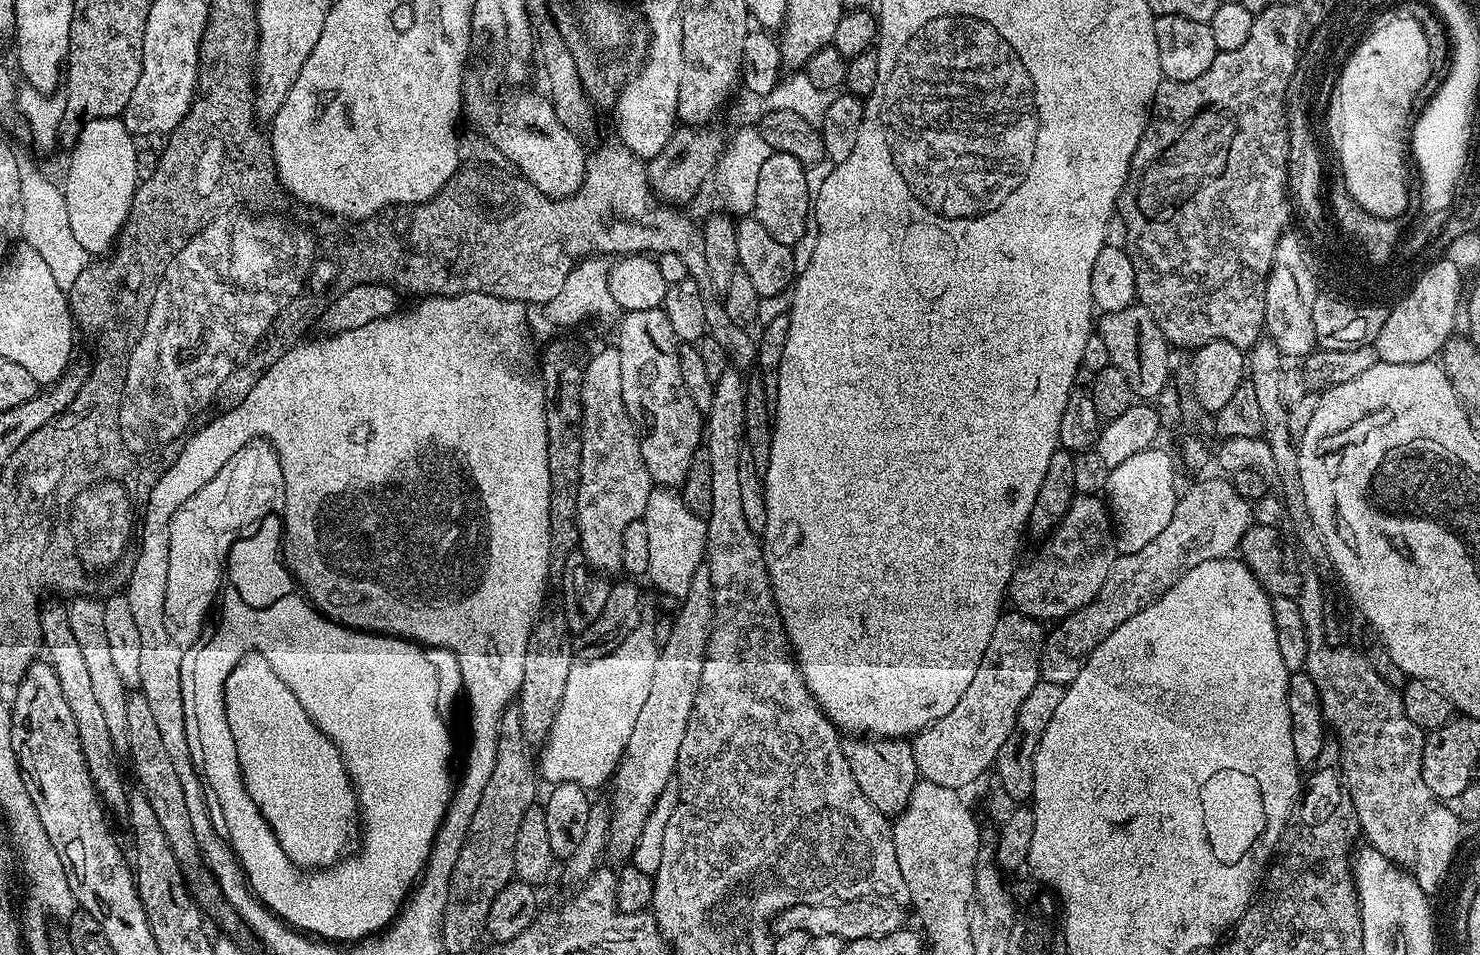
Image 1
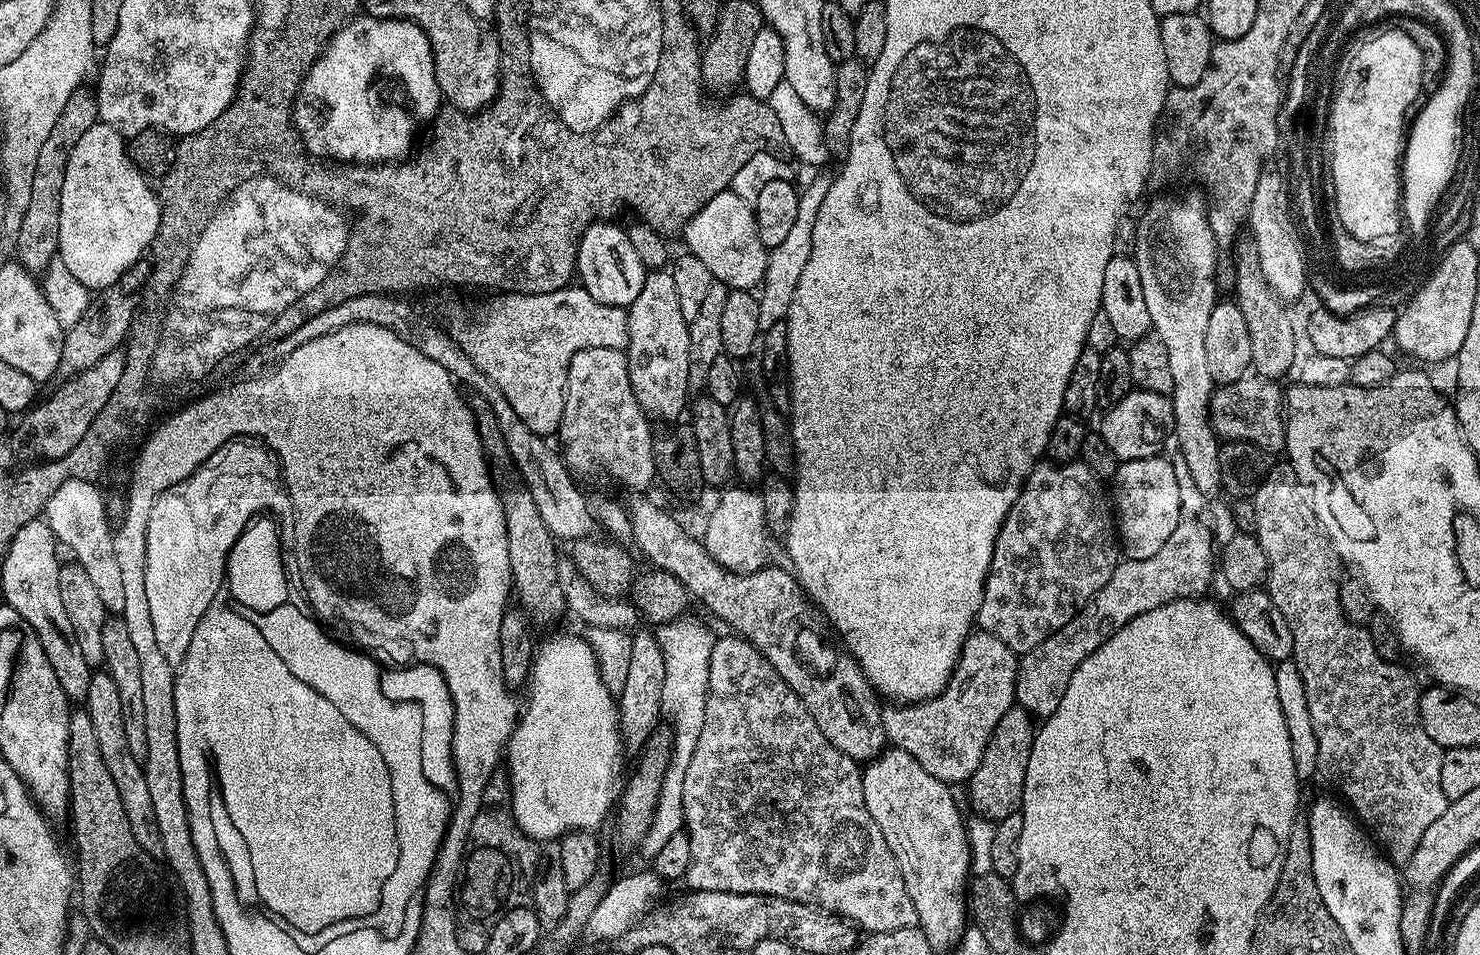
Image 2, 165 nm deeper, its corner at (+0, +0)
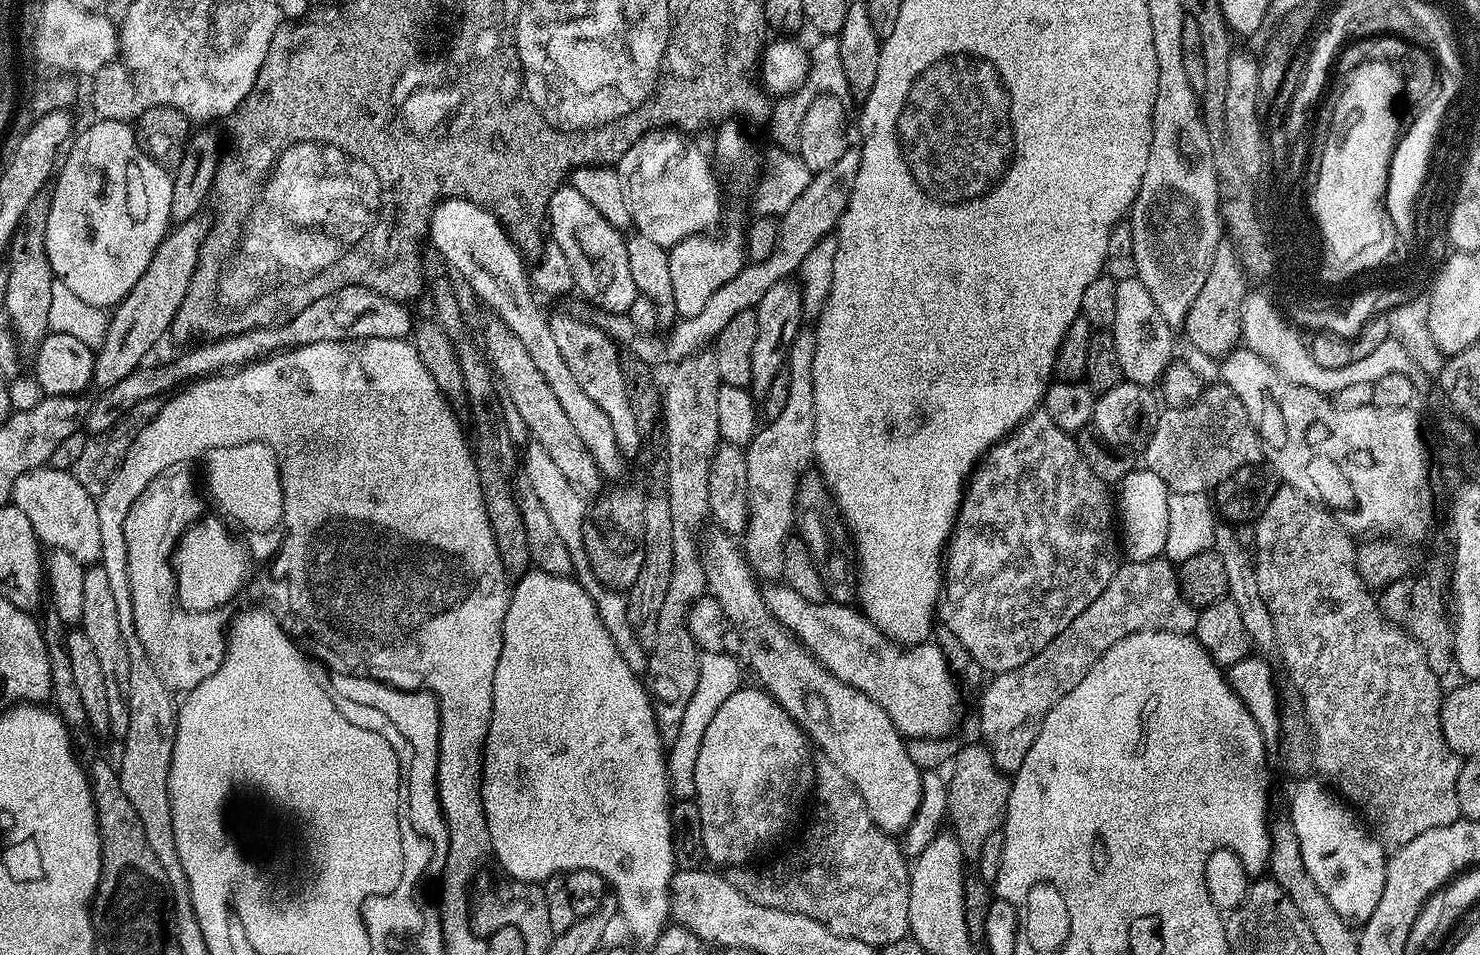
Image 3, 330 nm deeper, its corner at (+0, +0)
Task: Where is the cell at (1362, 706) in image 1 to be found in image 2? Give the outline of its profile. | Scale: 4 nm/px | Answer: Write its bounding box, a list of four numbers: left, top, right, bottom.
[1251,463,1450,866]

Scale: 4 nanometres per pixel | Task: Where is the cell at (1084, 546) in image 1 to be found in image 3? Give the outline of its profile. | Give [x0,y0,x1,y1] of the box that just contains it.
[938,410,1122,674]

